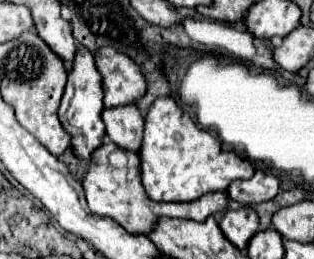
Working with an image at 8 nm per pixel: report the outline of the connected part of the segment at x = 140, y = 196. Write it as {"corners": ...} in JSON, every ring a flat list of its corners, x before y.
{"corners":[[107,144,103,148,97,148,93,154,91,154,91,160,89,160,89,170,87,174,83,176,81,184,83,184,83,190,85,190,85,196,87,196,87,202,89,202,89,210,93,214,99,214,99,216,109,216,113,220,117,220,127,232,143,232,147,234,159,216,171,216,171,218,187,218,187,220,195,220,195,222,203,222,207,216,215,214,217,210,225,210,227,208,227,196,221,194,221,192,211,192,211,194,205,194,193,202,187,202,187,204,175,204,175,202,155,202,151,200,145,190,143,190,143,184,141,184,141,160,135,152,129,152,129,150,121,150,123,154,123,164,121,166,115,166,109,158,113,152,117,152,119,146,117,144]]}

